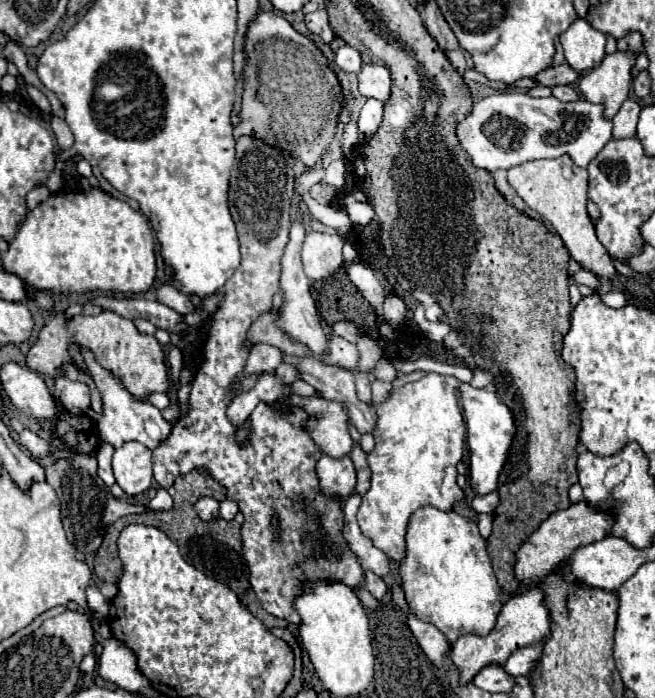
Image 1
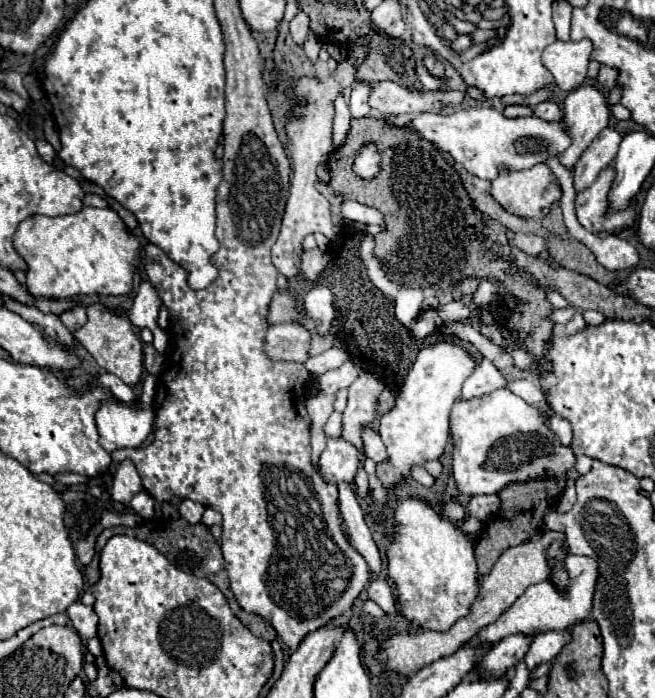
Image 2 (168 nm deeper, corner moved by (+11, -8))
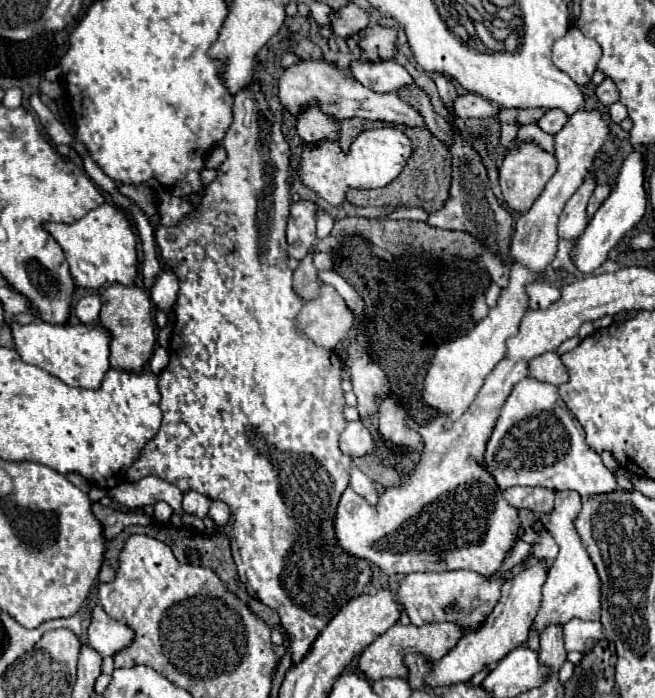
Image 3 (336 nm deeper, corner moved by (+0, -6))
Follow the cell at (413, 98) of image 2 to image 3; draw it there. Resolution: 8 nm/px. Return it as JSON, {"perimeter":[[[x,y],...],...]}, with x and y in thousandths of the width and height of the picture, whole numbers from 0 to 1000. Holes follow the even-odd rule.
{"perimeter":[[[710,132],[710,135],[704,135],[704,138],[695,140],[692,160],[698,166],[704,166],[704,169],[744,169],[750,163],[759,163],[762,158],[753,155],[750,146],[740,143],[737,138]]]}

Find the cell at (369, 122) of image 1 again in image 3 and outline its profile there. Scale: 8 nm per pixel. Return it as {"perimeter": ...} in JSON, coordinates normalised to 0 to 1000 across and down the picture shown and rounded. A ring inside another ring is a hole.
{"perimeter":[[[539,86],[536,100],[545,117],[551,117],[557,126],[576,135],[606,132],[612,123],[634,117],[634,112],[606,89],[566,92],[554,86]]]}

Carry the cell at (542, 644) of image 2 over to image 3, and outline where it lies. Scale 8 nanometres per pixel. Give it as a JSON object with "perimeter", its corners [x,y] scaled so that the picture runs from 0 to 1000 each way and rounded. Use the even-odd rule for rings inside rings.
{"perimeter":[[[875,885],[860,897],[860,917],[866,934],[896,934],[902,926],[921,914],[921,897],[918,891],[893,891],[884,885]]]}

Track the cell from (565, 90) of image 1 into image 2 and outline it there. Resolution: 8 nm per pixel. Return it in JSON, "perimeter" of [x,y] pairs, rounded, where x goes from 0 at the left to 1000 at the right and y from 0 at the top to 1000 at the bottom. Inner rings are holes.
{"perimeter":[[[837,143],[837,146],[827,146],[827,149],[821,149],[815,155],[815,166],[818,169],[827,169],[834,175],[852,175],[858,169],[858,160],[855,160],[852,149],[846,149],[846,146]]]}

